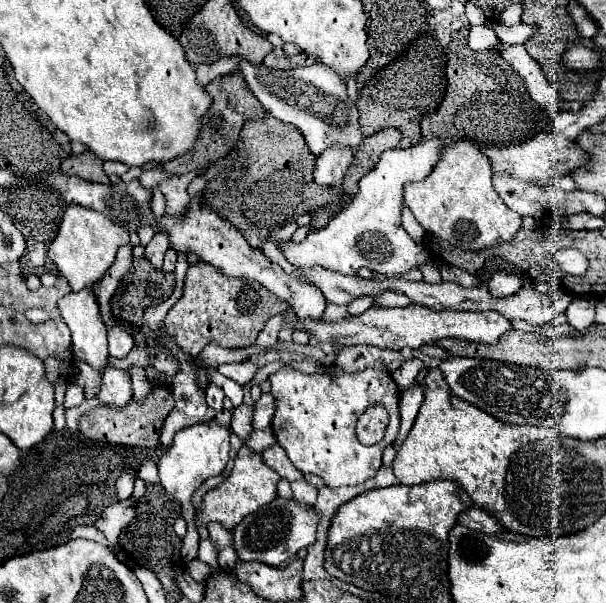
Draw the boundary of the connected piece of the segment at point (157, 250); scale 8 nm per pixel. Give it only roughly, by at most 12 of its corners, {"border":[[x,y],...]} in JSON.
{"border":[[156,232],[146,246],[146,258],[162,268],[168,236]]}

